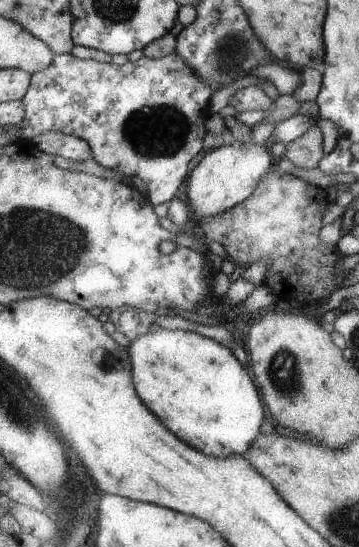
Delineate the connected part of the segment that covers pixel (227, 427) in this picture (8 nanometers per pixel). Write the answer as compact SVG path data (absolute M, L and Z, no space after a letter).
M159 328L152 334L140 336L127 350L139 396L143 396L143 402L167 424L167 428L171 428L171 432L179 432L187 444L195 444L195 448L207 452L207 456L239 454L245 457L251 450L265 422L265 406L247 366L239 362L230 348L191 331Z

